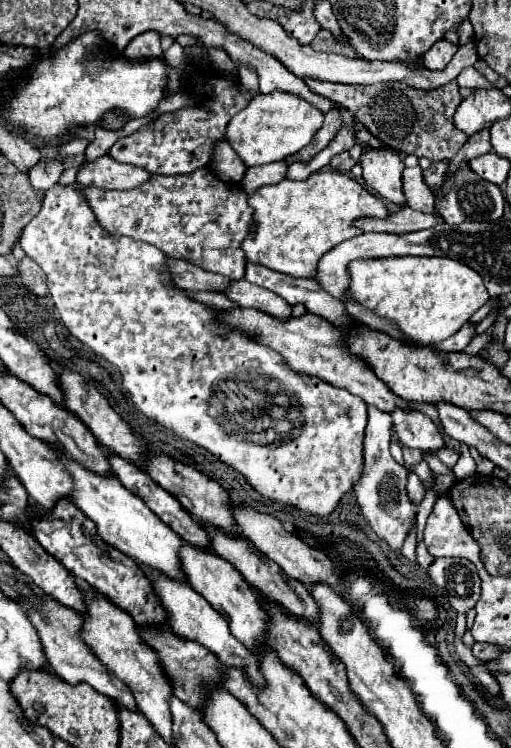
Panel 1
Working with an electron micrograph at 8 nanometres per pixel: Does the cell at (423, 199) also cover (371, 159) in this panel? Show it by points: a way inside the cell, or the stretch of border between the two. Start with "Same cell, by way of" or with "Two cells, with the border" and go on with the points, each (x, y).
Two cells, with the border (405, 167), (402, 178), (404, 196), (406, 197), (407, 205)

